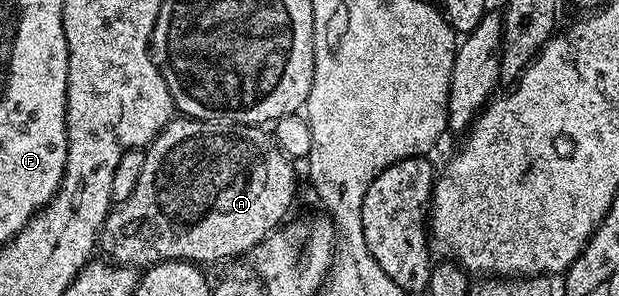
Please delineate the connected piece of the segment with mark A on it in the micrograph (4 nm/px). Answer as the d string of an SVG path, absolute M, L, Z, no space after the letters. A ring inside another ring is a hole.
M186 117L172 118L171 122L161 129L161 133L151 142L145 151L145 165L141 169L141 177L137 177L137 189L125 197L125 201L114 204L107 212L107 218L103 221L103 228L99 230L98 246L108 260L124 267L146 269L155 266L156 263L167 263L170 259L183 259L187 263L196 265L208 265L207 263L219 263L222 259L231 259L234 255L243 255L254 252L257 244L266 239L272 231L276 230L284 222L287 209L295 197L295 171L292 160L288 159L276 144L270 134L267 135L262 126L253 127L222 127L205 121L197 121Z

